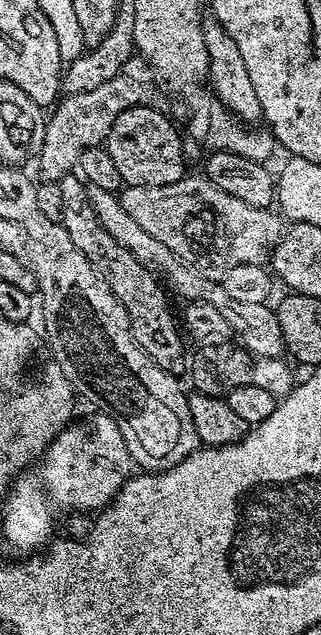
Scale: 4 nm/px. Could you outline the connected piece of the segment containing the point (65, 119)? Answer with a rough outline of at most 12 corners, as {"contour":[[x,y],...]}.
{"contour":[[136,53],[104,85],[49,112],[41,178],[63,179],[103,146],[116,117],[149,100]]}

